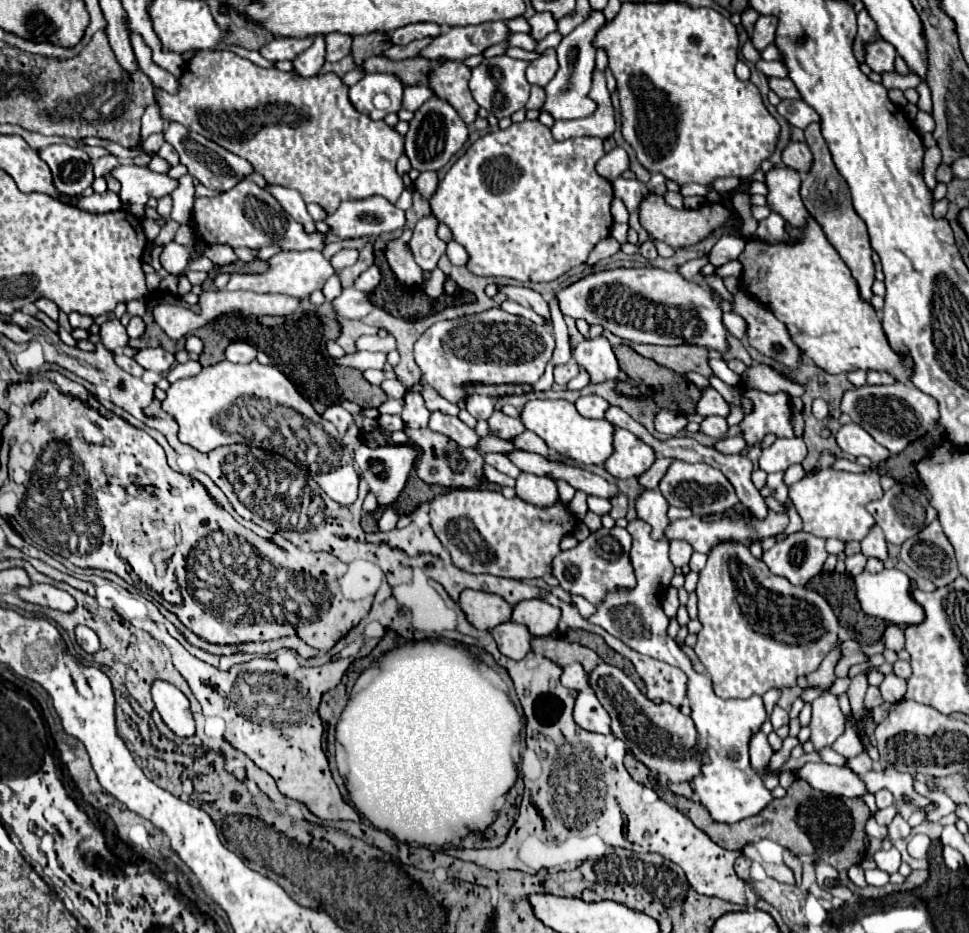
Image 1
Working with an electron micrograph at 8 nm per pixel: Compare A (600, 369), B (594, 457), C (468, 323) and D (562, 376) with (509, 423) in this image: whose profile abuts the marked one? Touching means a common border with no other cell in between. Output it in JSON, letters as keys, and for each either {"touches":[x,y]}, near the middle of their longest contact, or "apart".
{"A":"apart","B":{"touches":[523,424]},"C":"apart","D":"apart"}

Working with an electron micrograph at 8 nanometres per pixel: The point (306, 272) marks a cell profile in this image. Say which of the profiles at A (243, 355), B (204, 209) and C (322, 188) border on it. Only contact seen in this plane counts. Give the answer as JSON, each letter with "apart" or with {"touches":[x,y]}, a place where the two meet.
{"A":"apart","B":{"touches":[302,250]},"C":"apart"}

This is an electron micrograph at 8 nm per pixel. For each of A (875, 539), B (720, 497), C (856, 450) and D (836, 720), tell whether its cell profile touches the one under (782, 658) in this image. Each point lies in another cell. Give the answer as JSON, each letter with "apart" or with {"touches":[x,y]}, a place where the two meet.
{"A":"apart","B":"apart","C":"apart","D":"apart"}

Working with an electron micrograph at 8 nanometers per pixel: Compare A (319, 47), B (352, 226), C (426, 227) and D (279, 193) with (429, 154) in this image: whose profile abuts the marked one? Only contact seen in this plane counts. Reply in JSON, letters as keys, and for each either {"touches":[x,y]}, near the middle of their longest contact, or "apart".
{"A":"apart","B":"apart","C":"apart","D":"apart"}

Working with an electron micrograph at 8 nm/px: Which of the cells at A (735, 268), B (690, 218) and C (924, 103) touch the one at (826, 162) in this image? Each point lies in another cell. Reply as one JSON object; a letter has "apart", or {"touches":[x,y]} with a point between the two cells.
{"A":"apart","B":"apart","C":"apart"}

